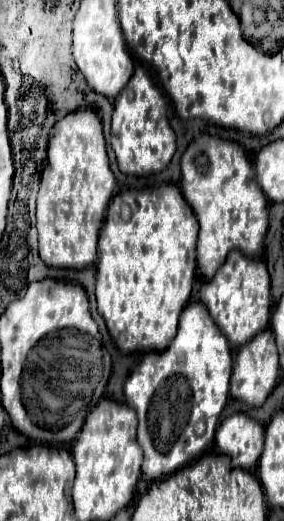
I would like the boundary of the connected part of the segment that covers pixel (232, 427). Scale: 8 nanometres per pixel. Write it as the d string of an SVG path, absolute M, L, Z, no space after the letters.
M235 413L221 421L215 435L219 453L231 457L235 467L255 469L263 451L263 425L245 413Z

